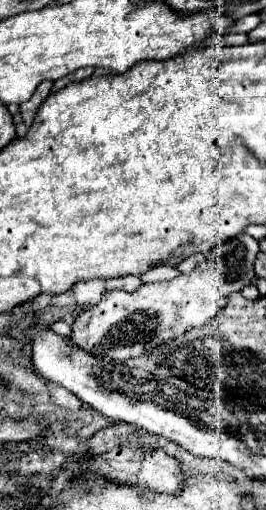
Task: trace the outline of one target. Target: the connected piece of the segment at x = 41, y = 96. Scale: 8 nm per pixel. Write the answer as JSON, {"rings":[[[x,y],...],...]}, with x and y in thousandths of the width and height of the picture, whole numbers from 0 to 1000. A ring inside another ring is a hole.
{"rings":[[[192,157],[154,161],[154,165],[139,169],[132,184],[124,184],[124,188],[117,188],[102,200],[71,204],[71,216],[79,216],[86,239],[102,243],[102,251],[117,251],[117,243],[124,243],[124,231],[132,231],[139,216],[154,212],[154,204],[177,196],[177,188],[184,188],[184,180],[192,180],[192,169],[199,169],[199,161],[192,161]]]}

